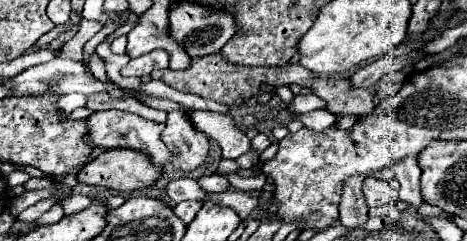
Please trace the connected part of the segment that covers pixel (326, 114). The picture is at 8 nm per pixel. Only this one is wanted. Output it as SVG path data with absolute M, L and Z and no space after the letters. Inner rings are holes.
M314 110L314 112L306 112L306 114L298 114L296 120L300 120L306 128L310 128L314 132L322 132L322 130L334 126L338 118L330 110Z

